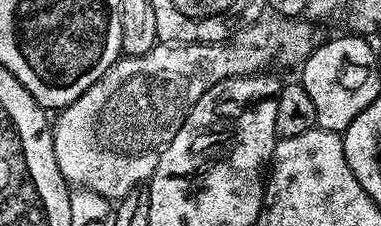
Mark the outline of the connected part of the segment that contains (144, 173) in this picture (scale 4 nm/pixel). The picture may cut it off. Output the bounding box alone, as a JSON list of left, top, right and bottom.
[50,16,317,200]

